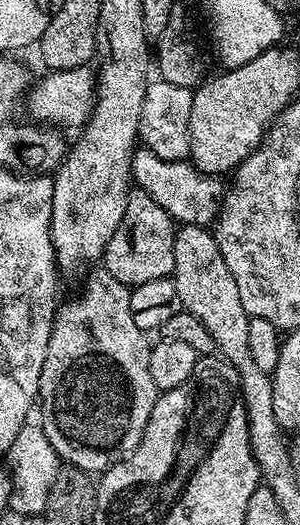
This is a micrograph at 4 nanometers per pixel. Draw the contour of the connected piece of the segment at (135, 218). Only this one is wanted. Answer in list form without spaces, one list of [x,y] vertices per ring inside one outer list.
[[[133,190],[126,201],[126,213],[114,235],[106,245],[102,256],[103,270],[109,271],[119,283],[131,289],[146,285],[146,281],[158,281],[171,276],[174,265],[174,237],[177,224],[145,191]]]

